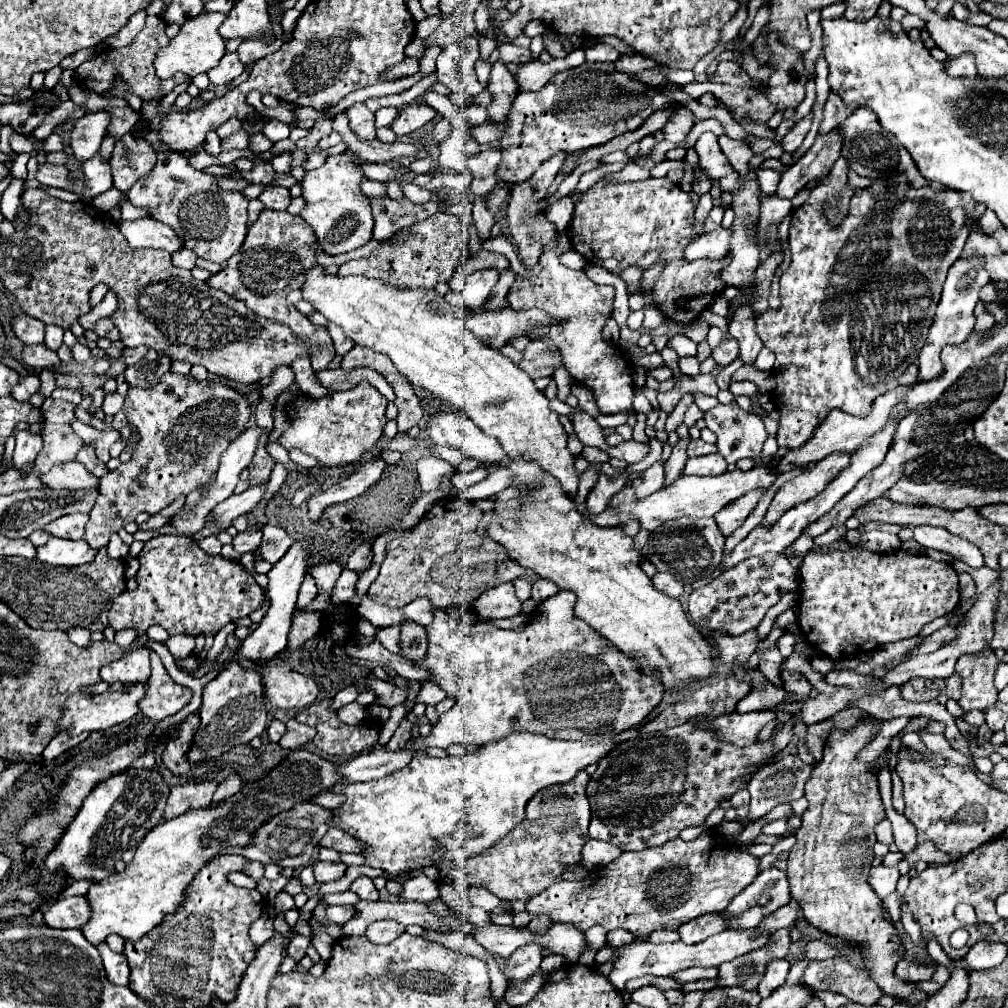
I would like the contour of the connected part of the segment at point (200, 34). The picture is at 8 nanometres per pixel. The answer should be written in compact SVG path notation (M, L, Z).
M207 12L203 16L197 16L195 20L189 20L181 26L179 34L175 38L169 40L169 44L165 48L159 48L157 56L155 56L155 72L161 80L171 78L175 72L183 72L185 76L193 78L197 74L207 72L209 68L215 68L215 64L223 58L225 54L225 40L217 34L221 20L225 20L225 14L219 12Z

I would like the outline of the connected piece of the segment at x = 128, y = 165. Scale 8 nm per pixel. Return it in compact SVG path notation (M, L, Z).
M131 132L125 134L113 150L109 160L113 186L119 192L127 192L145 172L149 172L155 164L157 152L141 138L135 138Z

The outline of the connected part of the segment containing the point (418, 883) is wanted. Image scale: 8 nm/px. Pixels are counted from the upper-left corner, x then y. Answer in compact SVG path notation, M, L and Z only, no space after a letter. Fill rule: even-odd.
M415 876L415 878L409 878L409 882L403 884L403 892L399 896L399 900L411 900L411 902L433 902L433 900L439 898L439 882L437 880L431 880L429 876Z

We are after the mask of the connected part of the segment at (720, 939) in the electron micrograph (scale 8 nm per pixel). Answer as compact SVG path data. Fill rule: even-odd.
M725 930L725 932L719 932L719 934L711 936L711 938L707 938L701 944L693 944L693 946L681 944L681 940L673 942L673 944L651 944L647 940L635 940L631 944L621 946L621 948L605 944L605 948L613 950L613 958L615 958L613 970L609 974L609 982L619 992L623 992L625 982L631 980L631 978L639 978L639 976L647 976L647 974L651 974L651 976L671 976L677 970L685 970L685 968L693 968L693 966L717 968L723 962L729 962L729 960L733 960L737 956L743 956L743 954L755 950L755 948L765 946L765 942L769 940L767 934L763 934L759 938L753 938L753 934L755 934L755 930L745 930L745 932Z

